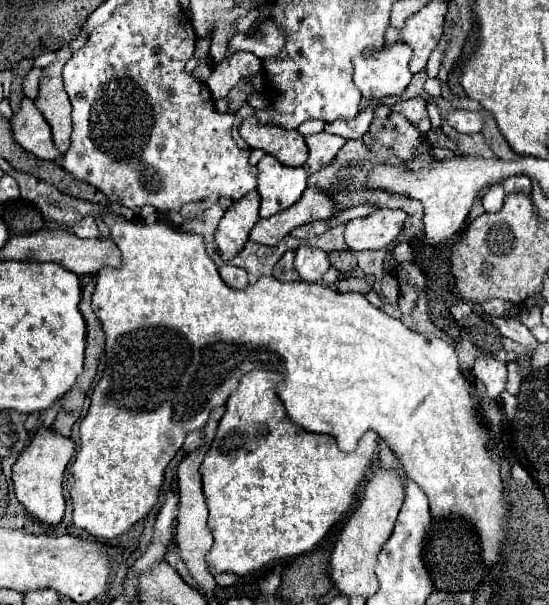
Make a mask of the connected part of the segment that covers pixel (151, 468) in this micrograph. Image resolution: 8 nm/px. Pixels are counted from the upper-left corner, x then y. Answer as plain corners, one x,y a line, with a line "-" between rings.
102,211
100,213
102,215
102,219
106,221
106,225
108,225
108,229
110,229
110,239
118,245
118,249
120,249
120,253
122,253
122,265
120,267
106,267
106,269
100,269
98,271
98,279
96,279
96,289
94,289
94,295
92,295
92,309
94,309
94,313
96,313
96,317
100,319
100,323
102,323
102,329
104,329
104,333
106,333
106,367
104,367
104,375
102,375
102,379
98,381
98,385
94,387
94,391
92,391
92,401
90,401
90,409
88,409
88,415
82,419
82,423
80,423
80,451
78,451
78,455
76,455
76,459
74,459
74,463
70,465
70,469
68,469
68,473
70,473
70,477
66,477
66,489
68,489
68,493
70,493
70,499
72,499
72,503
70,503
70,499
68,499
68,503
66,503
66,515
64,515
64,521
56,527
56,533
64,533
64,529
76,529
76,527
80,527
80,529
84,529
84,531
88,531
90,535
94,535
94,537
102,537
102,539
114,539
114,537
118,537
118,535
122,535
122,533
126,533
136,521
140,521
140,519
144,519
156,505
158,505
158,497
160,497
160,489
162,489
162,483
164,483
164,469
168,467
168,463
174,459
174,455
178,453
178,449
182,447
182,443
184,443
184,439
186,439
186,435
190,433
190,431
196,431
196,429
200,429
200,427
204,427
206,425
206,421
208,421
208,415
210,415
210,411
214,409
214,407
220,407
220,405
224,405
226,403
226,399
230,397
230,393
236,389
236,385
238,385
238,381
240,381
240,377
242,375
246,375
248,371
252,371
254,367
256,367
256,353
260,351
260,369
264,369
264,371
276,371
276,373
280,373
280,375
284,375
284,381
280,383
280,387
276,387
278,389
278,395
280,395
280,399
282,399
282,403
284,403
284,407
286,407
286,413
288,413
288,417
290,417
290,421
294,421
298,427
302,427
304,431
314,431
314,433
326,433
326,435
332,435
336,441
338,441
338,447
342,449
342,451
354,451
356,449
356,443
358,443
358,439
368,431
368,429
372,429
372,431
376,431
388,445
390,445
390,449
398,455
398,459
404,463
404,469
406,469
406,475
414,481
414,483
418,483
420,485
420,489
426,493
426,497
428,497
428,501
430,501
430,513
432,513
432,517
436,517
436,519
440,519
440,517
448,517
448,515
458,515
458,517
462,517
462,519
466,519
470,525
474,525
474,529
478,531
478,535
480,535
480,545
482,545
482,559
484,559
484,563
488,563
488,565
492,565
496,559
498,559
498,547
500,547
500,543
502,543
502,539
504,539
504,521
506,521
506,513
508,513
508,507
506,507
506,503
504,503
504,493
502,493
502,479
500,479
500,471
498,471
498,463
490,457
490,453
488,453
488,433
486,433
486,429
480,425
480,419
478,419
478,415
476,415
476,397
472,394
472,384
468,383
464,377
462,377
462,373
460,373
460,367
458,367
458,357
456,357
456,353
454,353
454,347
450,345
450,343
446,343
446,341
442,341
442,339
438,339
436,335
432,335
432,333
416,333
416,331
412,331
412,329
408,329
400,319
394,319
394,317
390,317
388,313
384,313
382,309
376,309
374,305
370,305
368,303
368,299
362,295
362,293
336,293
336,291
332,291
330,287
324,287
324,285
320,285
320,283
304,283
304,281
292,281
292,283
282,283
282,281
278,281
278,279
274,279
274,277
260,277
254,285
248,285
246,289
242,289
242,291
238,291
238,289
230,289
224,281
222,281
222,277
218,275
218,269
216,269
216,265
214,265
214,261
210,259
210,255
206,253
206,245
204,245
204,237
202,235
196,235
196,233
184,233
184,231
180,231
180,229
174,229
172,225
166,225
166,223
160,223
160,221
154,221
154,223
144,223
144,221
126,221
124,217
120,217
120,215
116,215
116,213
108,213
108,211

